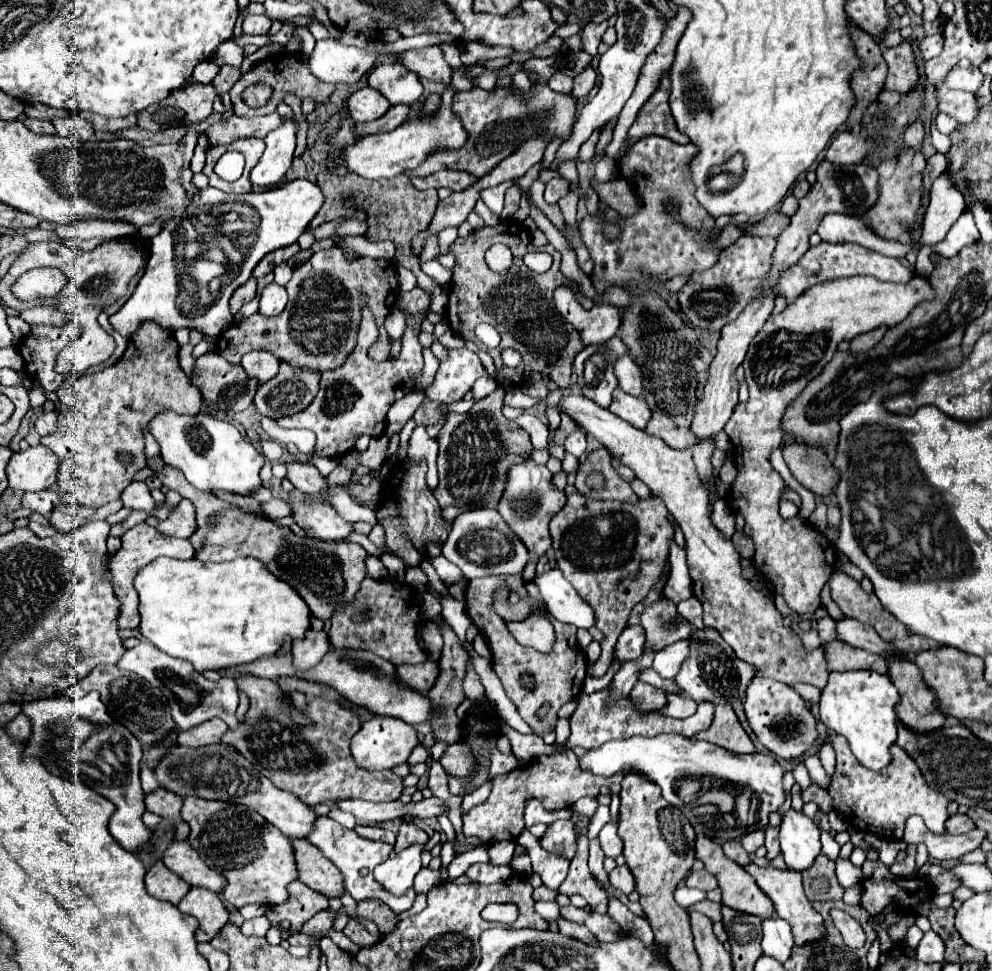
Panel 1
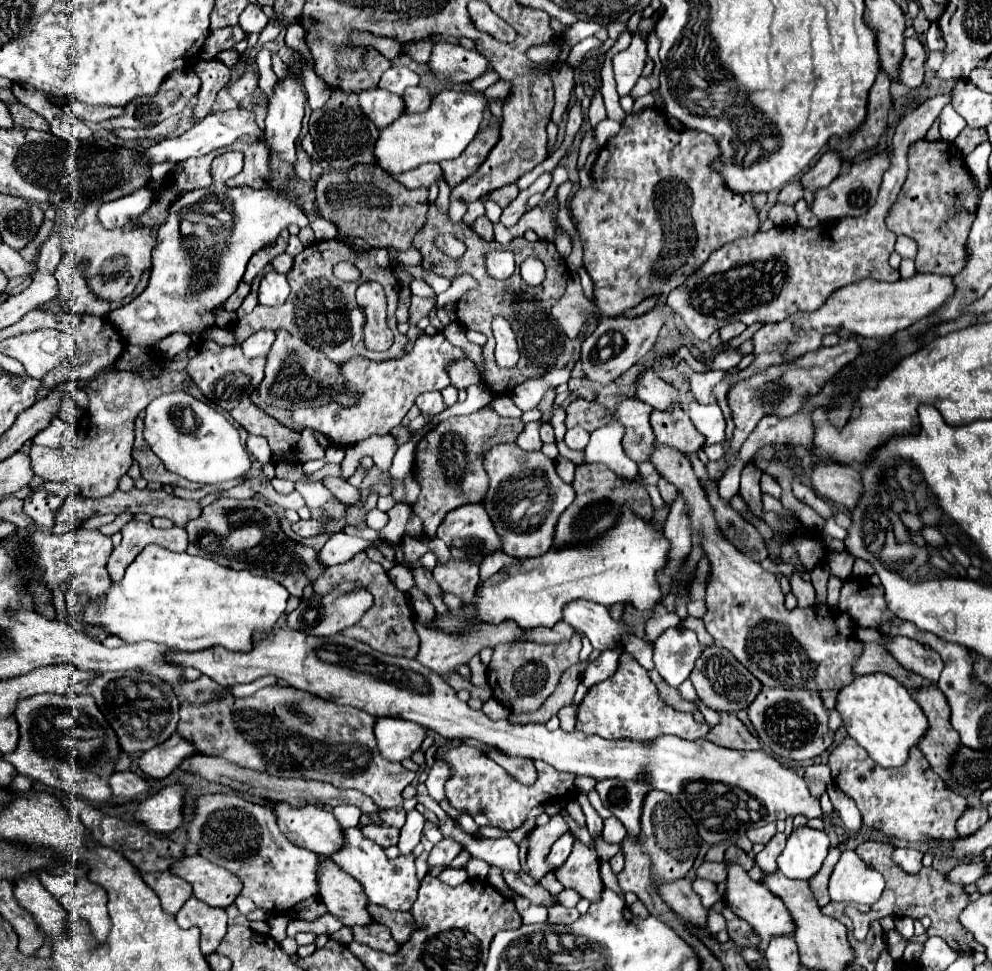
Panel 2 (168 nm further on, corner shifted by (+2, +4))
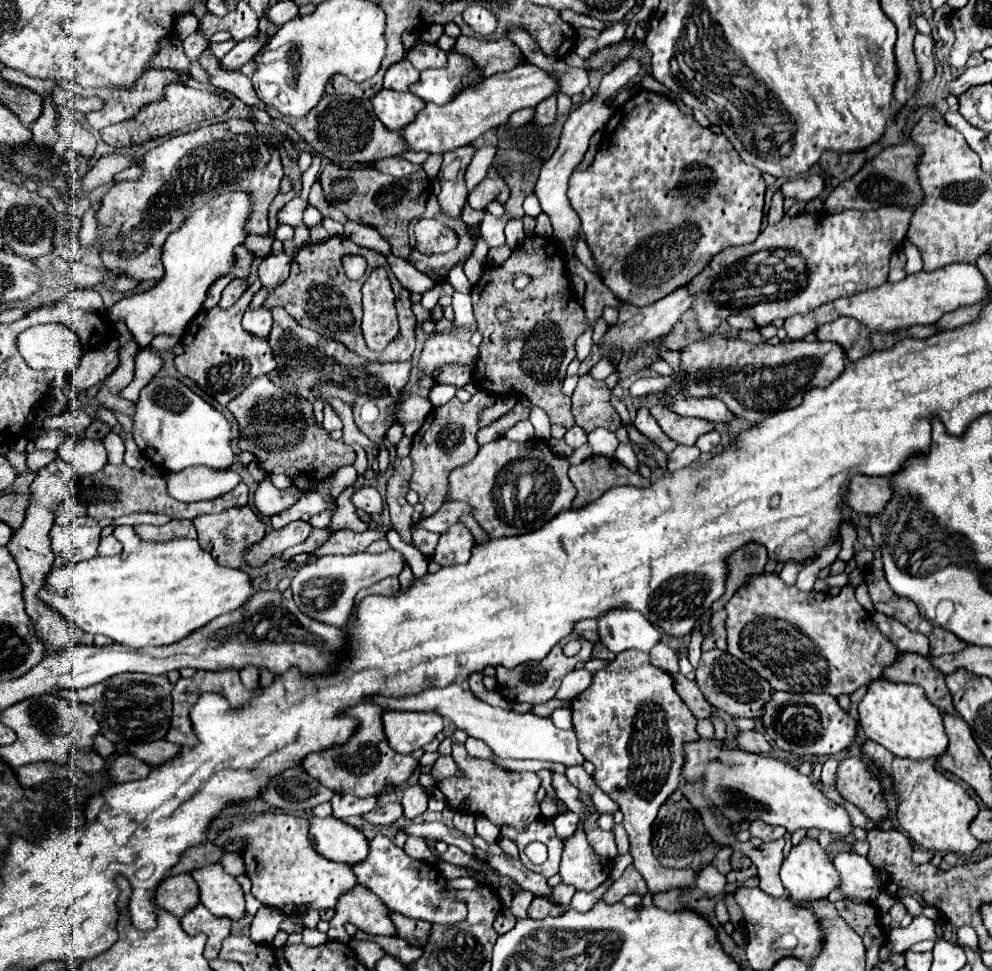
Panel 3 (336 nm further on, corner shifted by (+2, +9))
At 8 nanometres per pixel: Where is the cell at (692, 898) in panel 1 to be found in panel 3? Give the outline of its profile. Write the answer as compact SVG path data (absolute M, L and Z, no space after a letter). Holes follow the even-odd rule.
M708 866L702 872L698 872L696 886L702 892L706 892L708 896L718 896L724 890L724 886L726 886L726 876L720 874L714 866Z

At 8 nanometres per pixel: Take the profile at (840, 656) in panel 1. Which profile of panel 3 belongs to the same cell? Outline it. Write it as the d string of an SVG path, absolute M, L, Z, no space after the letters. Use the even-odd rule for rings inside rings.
M904 652L896 658L896 662L890 668L884 670L884 676L892 682L906 682L906 684L922 686L928 700L932 700L932 704L936 704L942 712L948 712L948 714L954 712L952 696L946 688L944 674L938 672L938 668L934 668L928 658L920 654Z

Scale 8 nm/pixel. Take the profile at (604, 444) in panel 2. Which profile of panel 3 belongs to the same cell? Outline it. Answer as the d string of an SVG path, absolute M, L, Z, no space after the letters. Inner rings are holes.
M596 428L588 434L588 442L594 448L594 454L602 454L602 456L612 456L614 450L618 448L618 438L614 432L606 430L606 428Z

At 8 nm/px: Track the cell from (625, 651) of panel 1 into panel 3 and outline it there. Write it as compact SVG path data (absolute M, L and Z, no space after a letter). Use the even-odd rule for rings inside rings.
M584 668L572 670L568 676L564 676L562 686L560 686L560 690L556 692L554 698L558 698L558 700L572 700L580 692L584 692L590 686L590 682L592 682L592 674L588 670L584 670Z

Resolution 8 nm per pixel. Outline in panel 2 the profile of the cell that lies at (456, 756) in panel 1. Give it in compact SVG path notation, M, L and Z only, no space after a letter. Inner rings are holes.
M458 745L448 749L444 755L438 757L442 763L446 763L452 771L450 781L445 783L445 795L454 809L468 813L476 817L478 813L488 815L490 827L500 827L500 829L518 829L532 811L532 807L548 801L556 801L568 793L568 797L576 795L576 785L574 779L576 775L560 773L552 769L552 765L544 761L534 761L534 767L538 771L538 779L534 785L522 785L516 781L512 775L508 775L498 763L494 763L488 755L478 751L476 747L468 745Z

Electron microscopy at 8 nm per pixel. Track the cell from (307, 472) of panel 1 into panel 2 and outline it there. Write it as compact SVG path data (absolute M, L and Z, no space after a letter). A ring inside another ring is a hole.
M324 477L322 479L324 487L330 489L344 505L350 505L350 503L356 503L360 499L360 493L356 487L352 487L348 483L348 479L342 479L342 477Z

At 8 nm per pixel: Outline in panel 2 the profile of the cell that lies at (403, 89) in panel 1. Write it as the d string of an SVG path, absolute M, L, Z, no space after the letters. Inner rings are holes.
M396 65L384 71L378 83L378 87L396 95L402 95L406 87L416 87L416 85L418 85L418 75L408 67L396 67Z

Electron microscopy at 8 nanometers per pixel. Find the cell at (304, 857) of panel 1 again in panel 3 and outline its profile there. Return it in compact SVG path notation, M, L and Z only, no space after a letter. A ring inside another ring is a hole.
M356 886L352 892L344 894L336 906L336 914L329 921L328 937L343 944L347 944L350 936L344 924L350 922L358 926L366 934L378 936L394 936L396 928L390 920L390 910L384 902L372 894L364 886Z

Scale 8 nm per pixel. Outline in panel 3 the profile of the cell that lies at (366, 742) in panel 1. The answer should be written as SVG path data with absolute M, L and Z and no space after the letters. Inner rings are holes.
M388 710L384 712L382 722L390 748L400 754L412 754L414 750L432 742L436 734L444 730L444 718L434 712L412 714Z

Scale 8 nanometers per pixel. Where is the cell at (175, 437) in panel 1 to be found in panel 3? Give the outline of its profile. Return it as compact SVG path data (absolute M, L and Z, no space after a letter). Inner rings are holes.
M162 374L154 376L148 386L142 388L132 420L132 436L142 454L170 472L184 470L188 466L226 470L234 464L236 456L230 448L230 422L178 378Z

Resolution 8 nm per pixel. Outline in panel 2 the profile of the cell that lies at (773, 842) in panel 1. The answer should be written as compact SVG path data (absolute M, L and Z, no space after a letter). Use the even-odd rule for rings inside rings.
M776 833L768 843L766 847L756 855L756 863L762 867L764 875L776 871L776 857L780 855L780 851L784 849L786 845L786 835L784 833Z

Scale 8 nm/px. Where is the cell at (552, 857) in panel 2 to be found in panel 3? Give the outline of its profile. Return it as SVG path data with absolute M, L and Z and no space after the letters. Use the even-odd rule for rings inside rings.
M574 812L556 816L556 834L560 840L568 840L574 834L576 826L578 826L578 816Z

